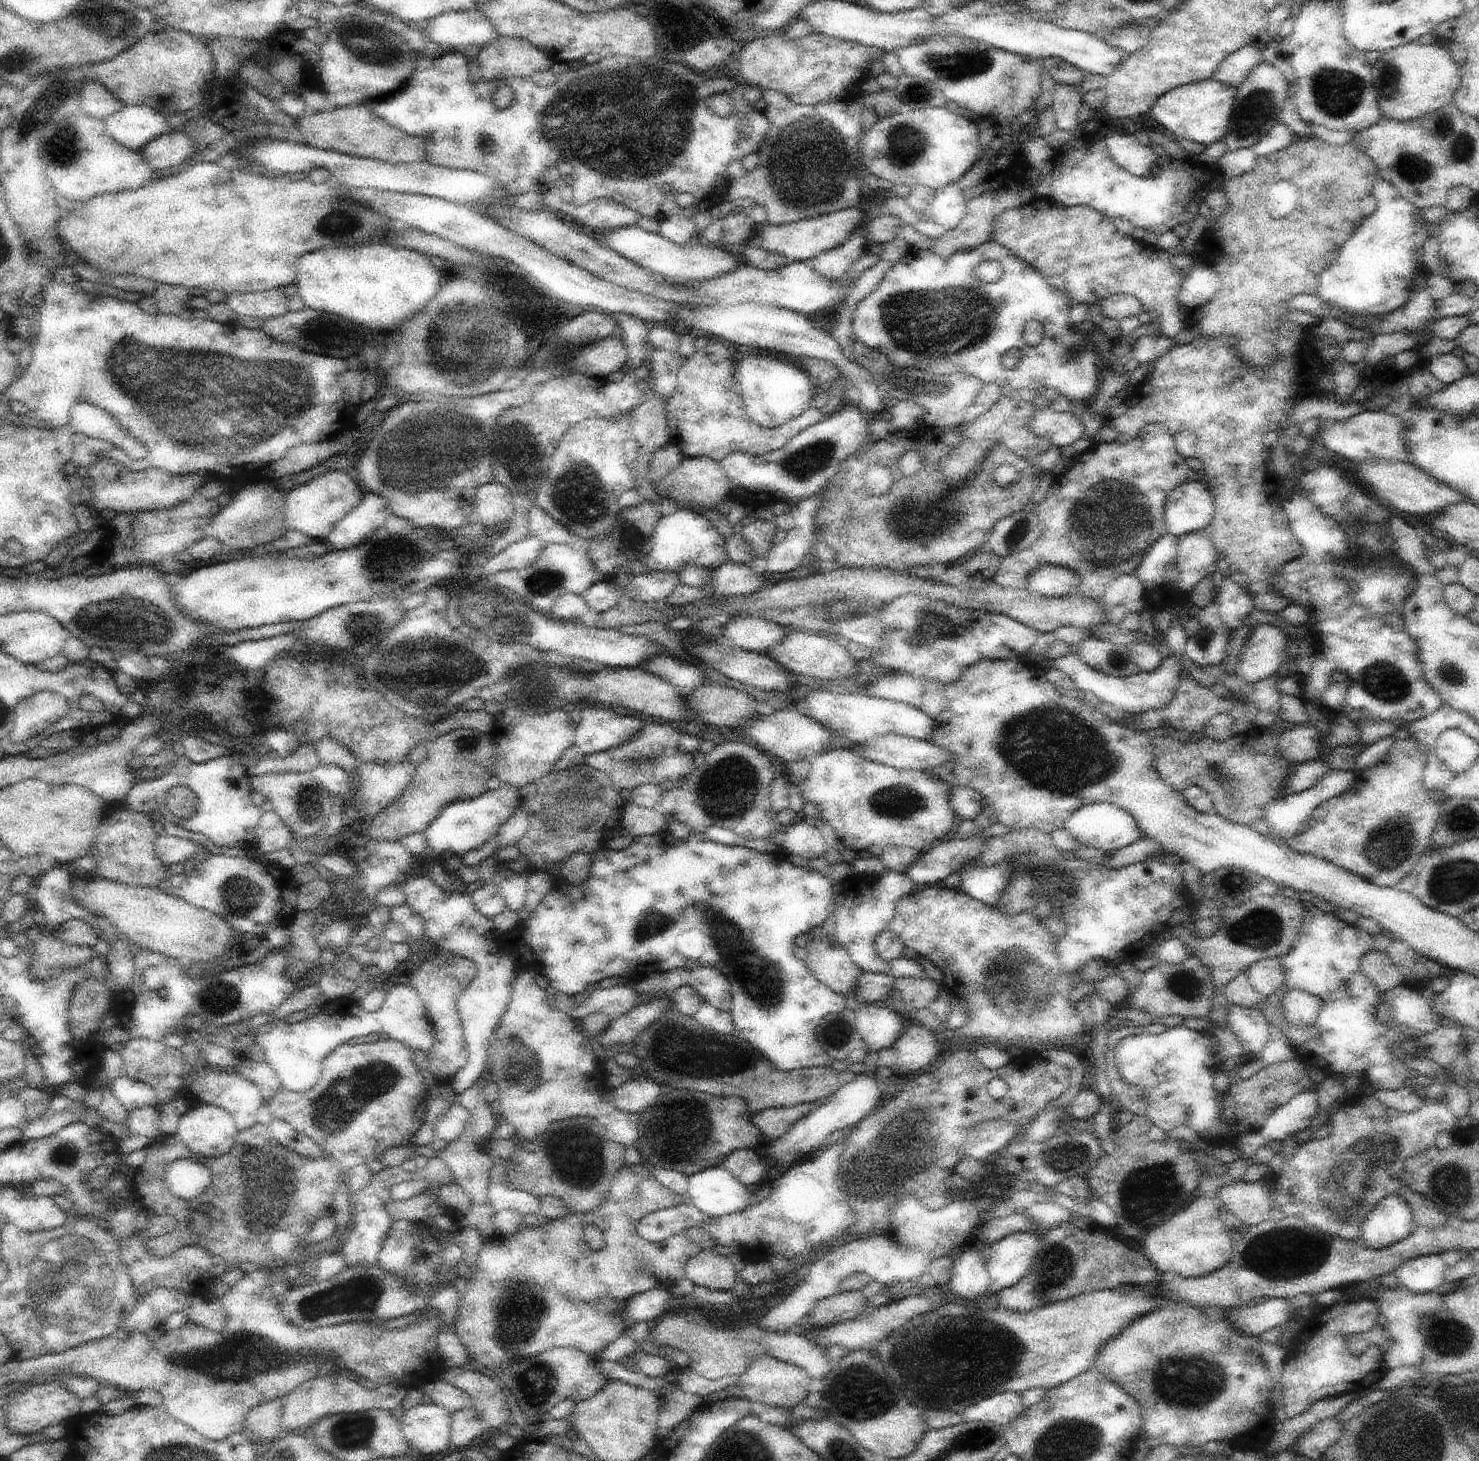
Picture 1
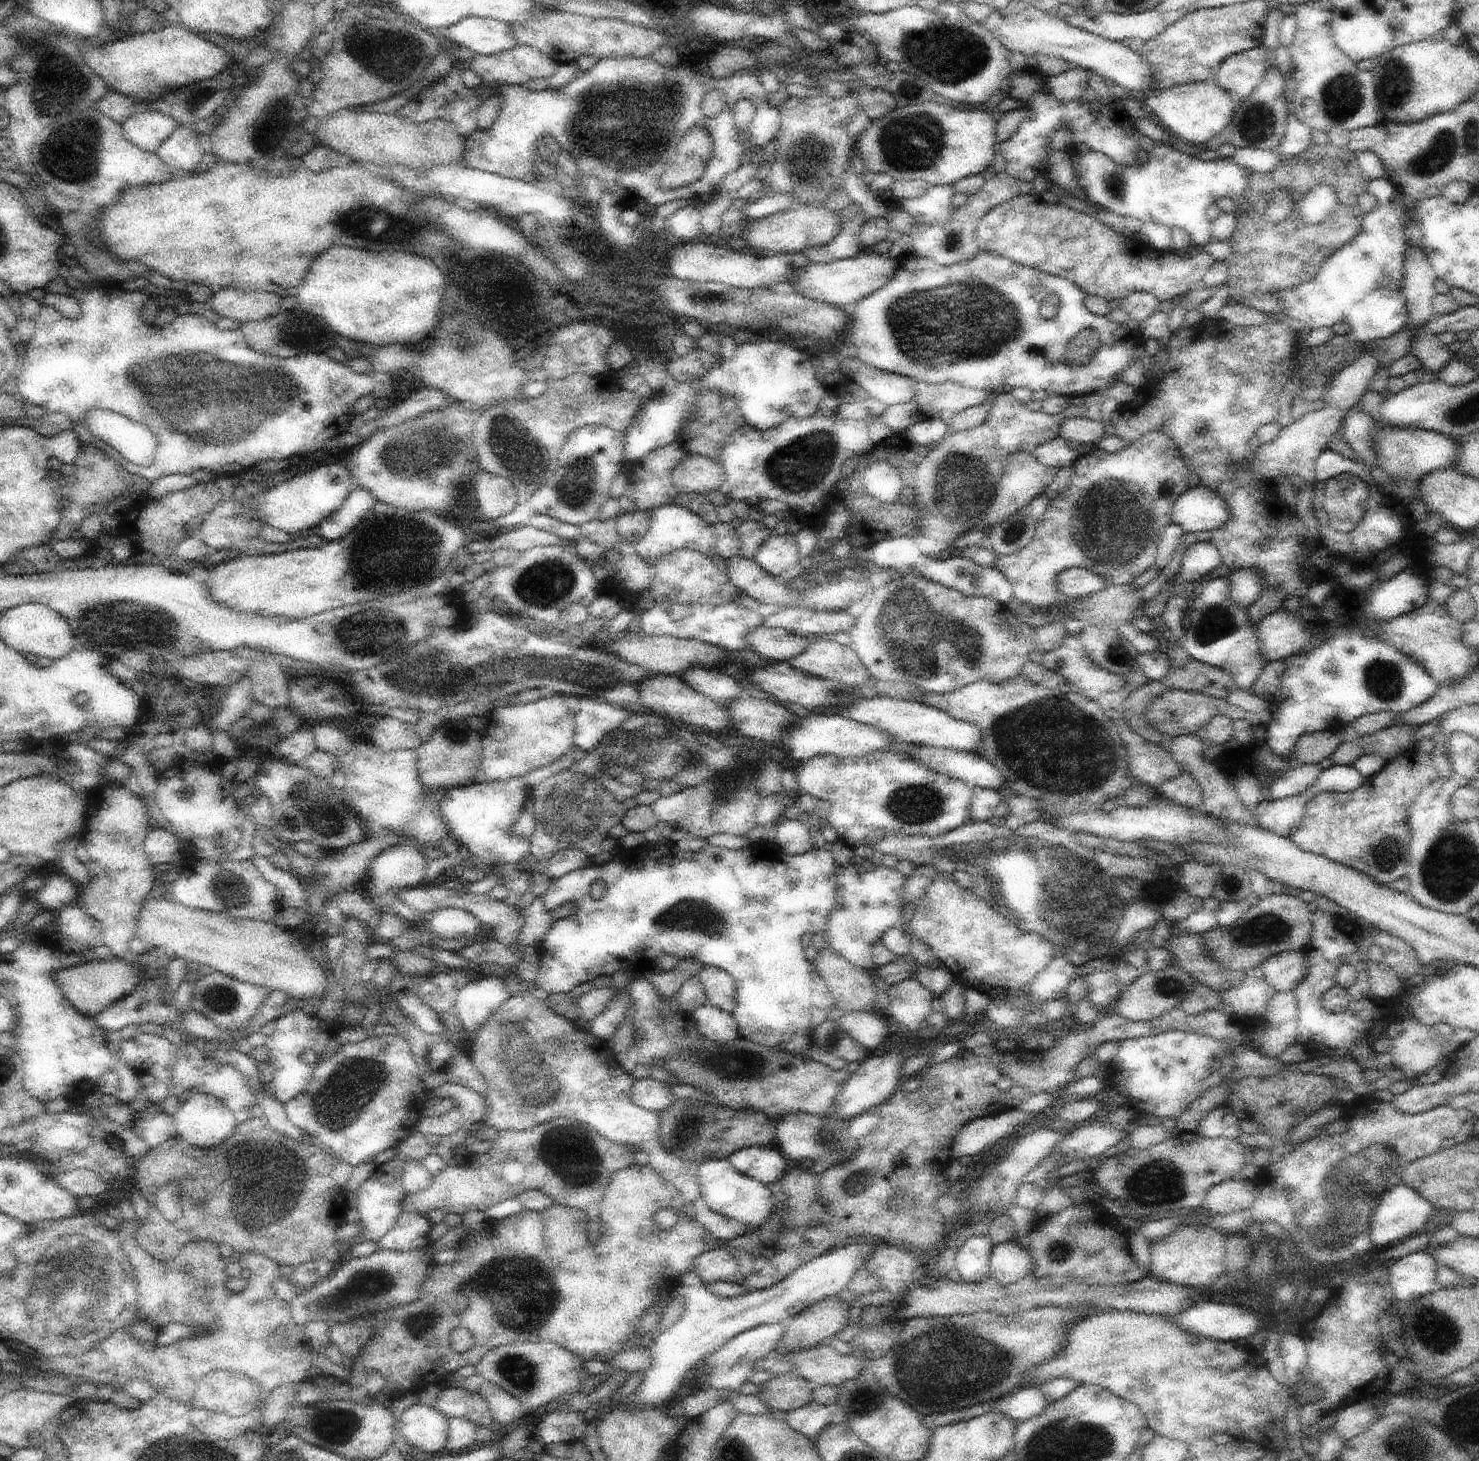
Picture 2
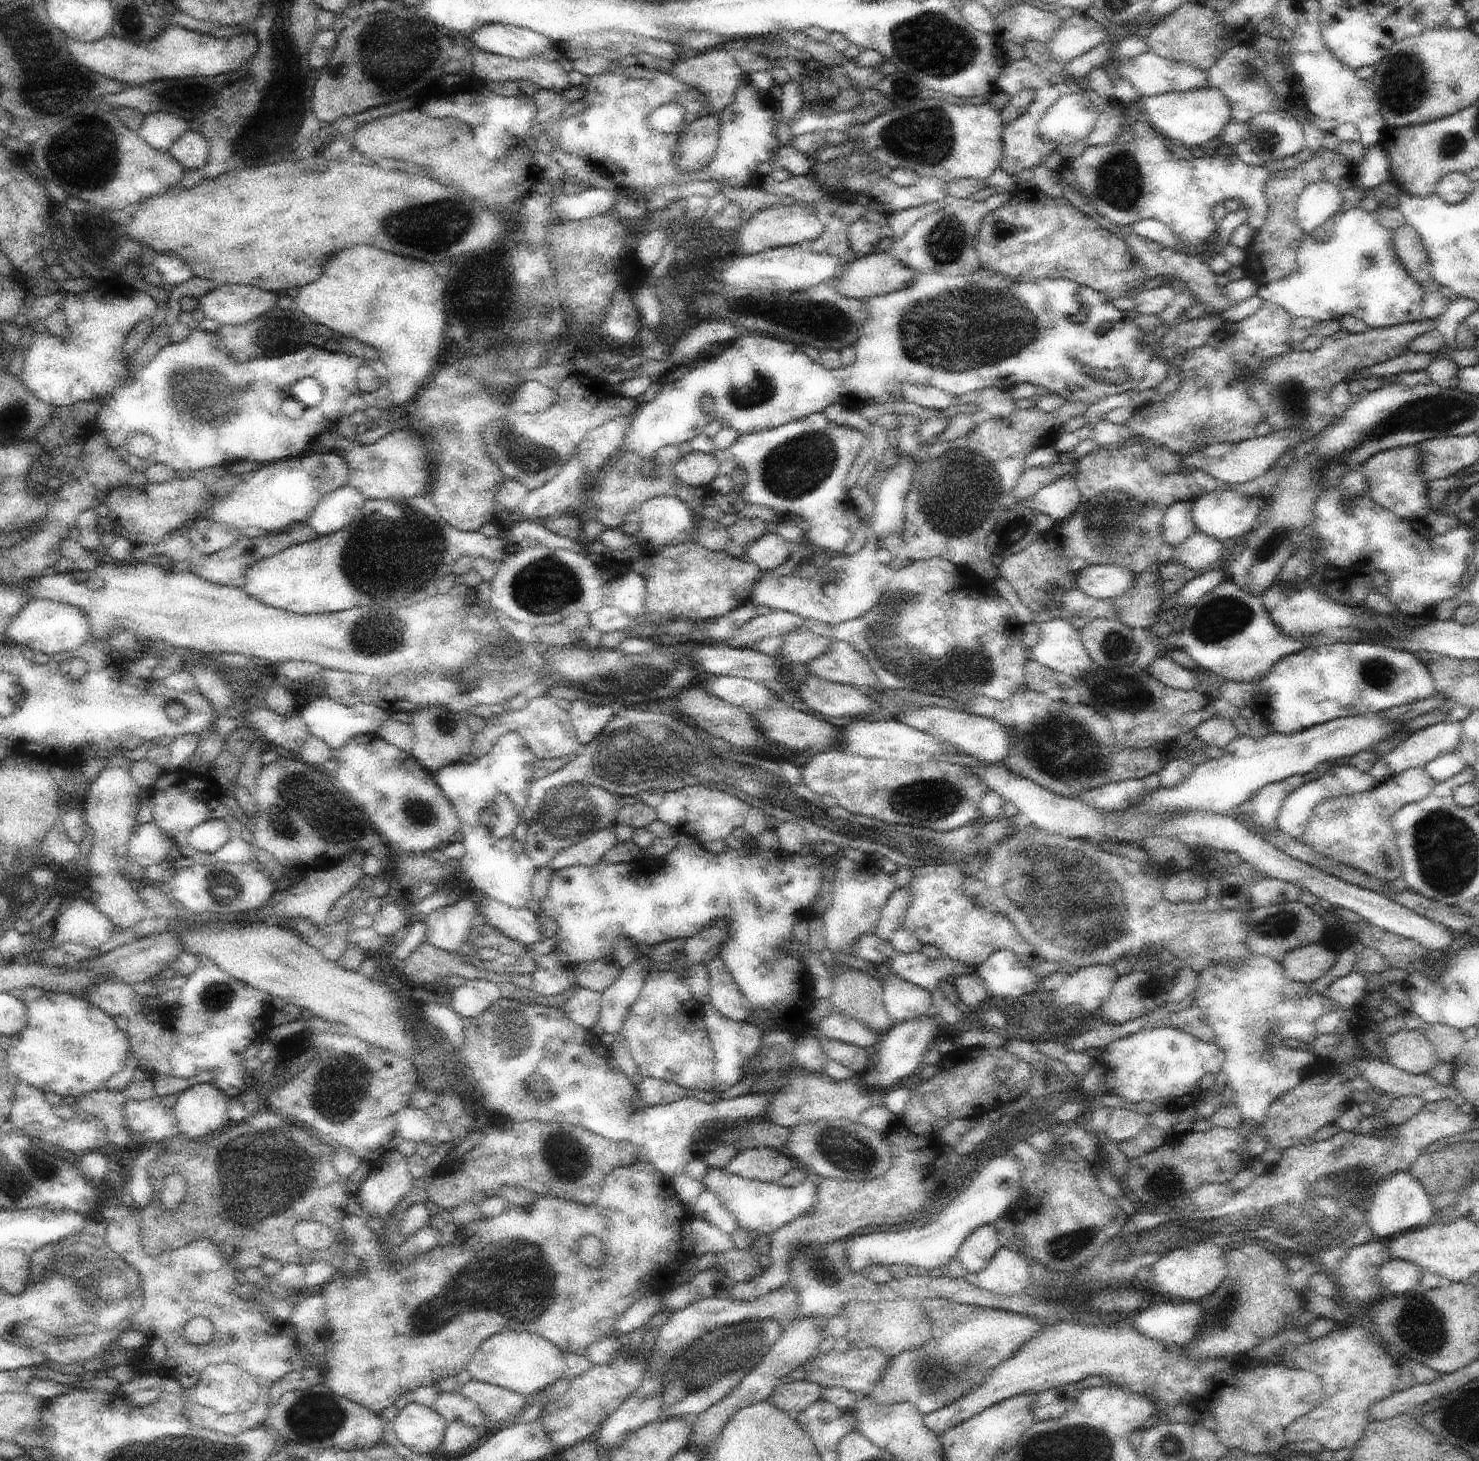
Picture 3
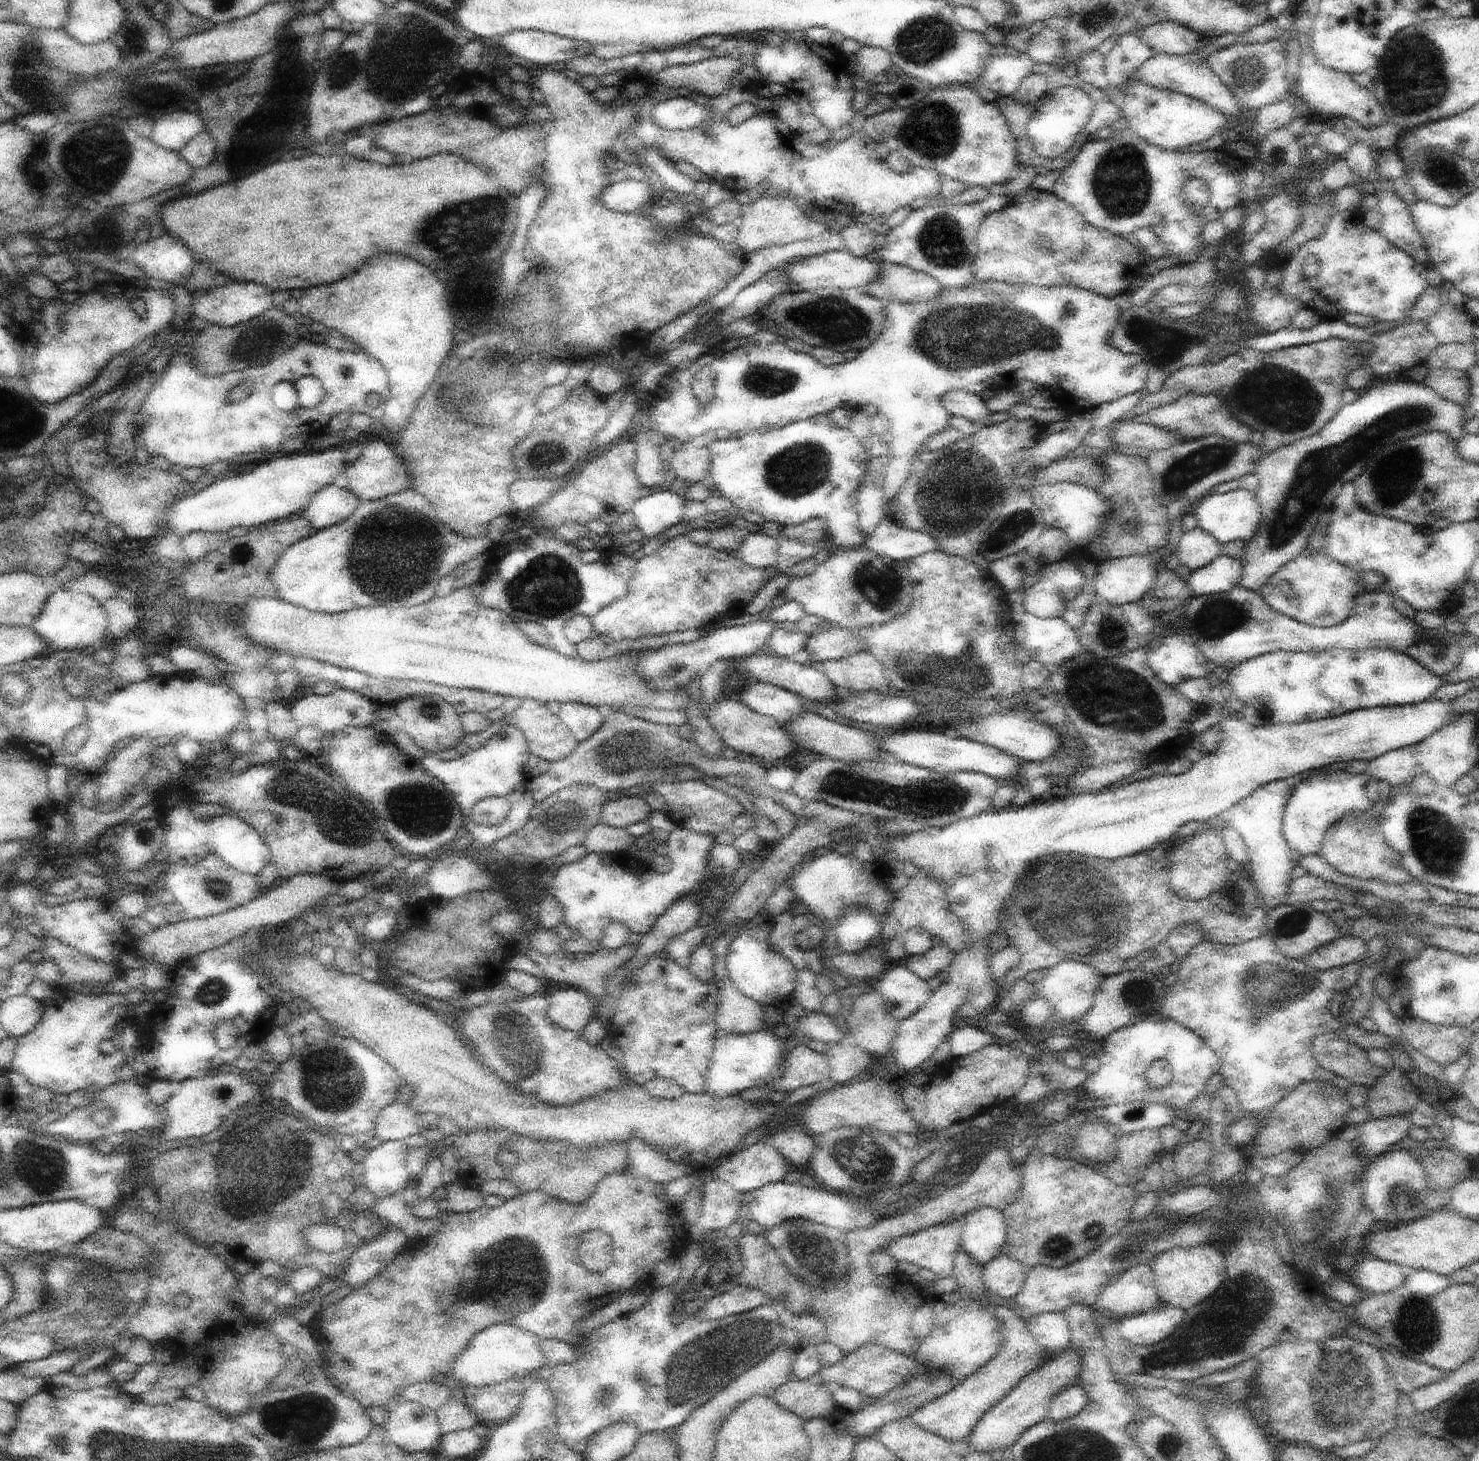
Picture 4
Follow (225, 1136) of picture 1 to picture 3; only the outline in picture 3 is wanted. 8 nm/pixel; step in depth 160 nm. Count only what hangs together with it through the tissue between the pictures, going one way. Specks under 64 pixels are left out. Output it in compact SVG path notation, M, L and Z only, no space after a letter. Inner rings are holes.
M212 1082L191 1086L188 1090L179 1094L178 1102L173 1108L181 1134L196 1141L209 1139L218 1134L220 1130L230 1124L229 1104L229 1097Z

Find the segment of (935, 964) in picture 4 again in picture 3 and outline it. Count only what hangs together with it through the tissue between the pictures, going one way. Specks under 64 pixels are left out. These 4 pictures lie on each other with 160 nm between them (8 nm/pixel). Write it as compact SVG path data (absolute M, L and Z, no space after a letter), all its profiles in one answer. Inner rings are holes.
M918 951L898 954L890 962L889 972L896 974L902 980L917 984L928 990L932 995L948 976L957 979L976 972L976 968L958 962L958 960L950 958L948 955L930 959L921 951Z

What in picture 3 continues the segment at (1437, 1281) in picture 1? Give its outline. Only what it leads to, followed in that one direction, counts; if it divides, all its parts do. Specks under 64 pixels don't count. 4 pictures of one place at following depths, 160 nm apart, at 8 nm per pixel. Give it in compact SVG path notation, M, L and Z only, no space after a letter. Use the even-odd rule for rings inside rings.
M1392 1259L1382 1265L1379 1272L1381 1283L1387 1294L1403 1295L1422 1287L1422 1269L1408 1259Z

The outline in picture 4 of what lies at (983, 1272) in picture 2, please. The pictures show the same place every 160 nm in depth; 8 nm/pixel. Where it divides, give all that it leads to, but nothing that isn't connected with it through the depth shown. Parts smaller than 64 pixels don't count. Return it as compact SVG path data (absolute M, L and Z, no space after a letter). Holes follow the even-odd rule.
M980 1206L966 1214L962 1228L962 1248L974 1256L976 1262L987 1266L1002 1254L1007 1242L1007 1225L1002 1210Z

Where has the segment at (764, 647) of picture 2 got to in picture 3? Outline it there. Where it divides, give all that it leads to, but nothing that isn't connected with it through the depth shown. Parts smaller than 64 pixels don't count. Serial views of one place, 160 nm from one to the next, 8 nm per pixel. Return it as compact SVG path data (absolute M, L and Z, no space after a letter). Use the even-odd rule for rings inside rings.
M804 627L798 632L790 632L784 636L782 642L782 659L790 663L809 663L820 656L824 656L826 650L835 640L812 632L808 627Z

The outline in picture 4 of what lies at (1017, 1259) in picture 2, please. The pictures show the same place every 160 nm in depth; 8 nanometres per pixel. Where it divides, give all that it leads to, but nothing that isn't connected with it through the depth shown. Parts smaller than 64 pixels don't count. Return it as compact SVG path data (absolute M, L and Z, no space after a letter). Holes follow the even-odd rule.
M1005 1253L984 1268L986 1288L1006 1301L1012 1301L1022 1292L1026 1278L1025 1267Z

